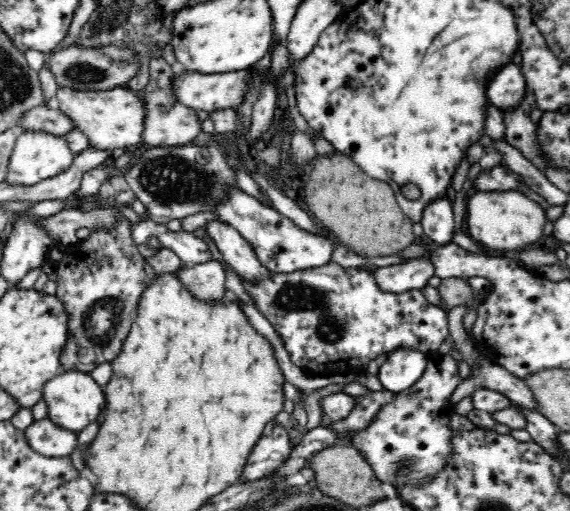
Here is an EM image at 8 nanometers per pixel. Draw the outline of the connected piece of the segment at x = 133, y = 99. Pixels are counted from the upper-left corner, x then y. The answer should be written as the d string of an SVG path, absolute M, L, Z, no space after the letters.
M58 86L55 97L60 110L87 135L90 146L116 155L142 142L144 100L138 96L138 90L118 87L108 91L76 91Z

